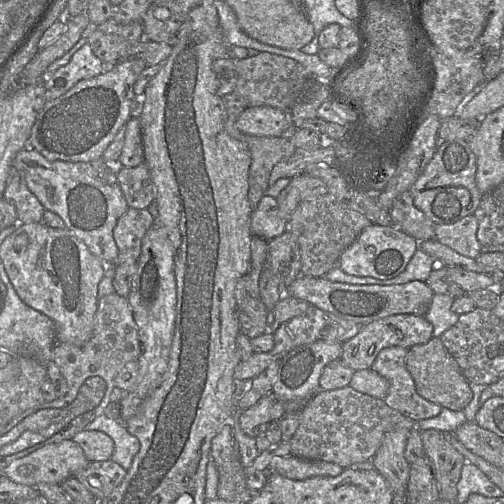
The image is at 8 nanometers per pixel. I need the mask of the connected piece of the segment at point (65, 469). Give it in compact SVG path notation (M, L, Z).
M71 440L44 445L7 464L2 474L10 480L35 487L39 483L59 484L85 469L90 462L79 444Z

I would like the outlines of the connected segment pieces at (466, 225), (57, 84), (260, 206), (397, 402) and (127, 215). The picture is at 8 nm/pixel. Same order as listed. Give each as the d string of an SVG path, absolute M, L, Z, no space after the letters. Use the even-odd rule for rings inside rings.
M474 215L465 216L452 224L434 225L435 238L440 243L469 258L477 258L481 253L477 229L478 221Z
M87 43L74 53L68 64L43 79L45 99L58 98L80 80L96 77L103 72L104 65Z
M264 195L250 215L250 228L253 235L272 240L288 231L288 220L279 216L276 198Z
M400 346L383 348L370 368L390 383L384 398L389 407L414 421L433 418L441 412L442 406L417 393L414 380L406 367L408 350Z
M127 208L113 230L118 248L117 264L137 262L142 238L154 223L155 218L146 208Z

